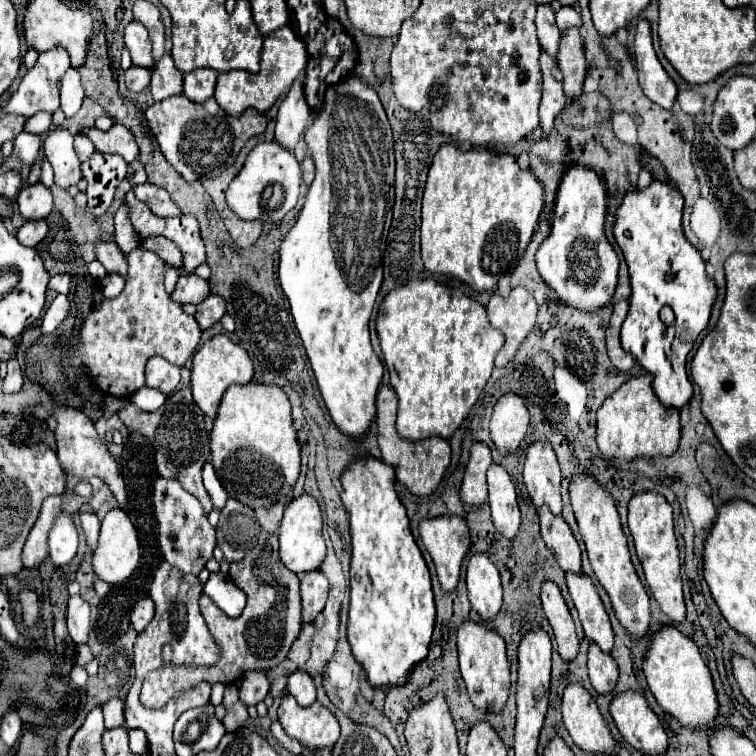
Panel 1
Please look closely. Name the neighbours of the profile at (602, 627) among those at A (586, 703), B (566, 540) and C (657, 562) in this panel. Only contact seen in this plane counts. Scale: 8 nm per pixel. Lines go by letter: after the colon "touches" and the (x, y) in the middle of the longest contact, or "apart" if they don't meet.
A: apart
B: touches (573, 572)
C: apart

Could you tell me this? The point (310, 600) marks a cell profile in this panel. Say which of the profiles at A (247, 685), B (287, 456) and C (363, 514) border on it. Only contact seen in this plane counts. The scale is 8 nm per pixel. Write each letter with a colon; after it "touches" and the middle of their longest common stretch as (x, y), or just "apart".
A: apart
B: apart
C: apart

